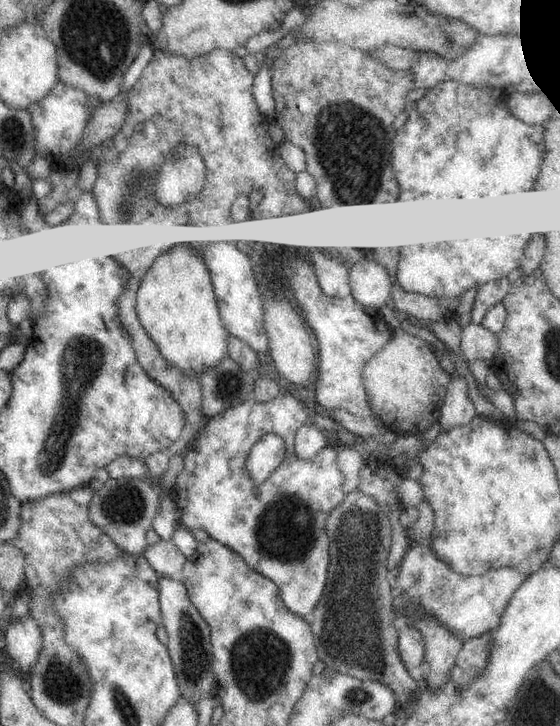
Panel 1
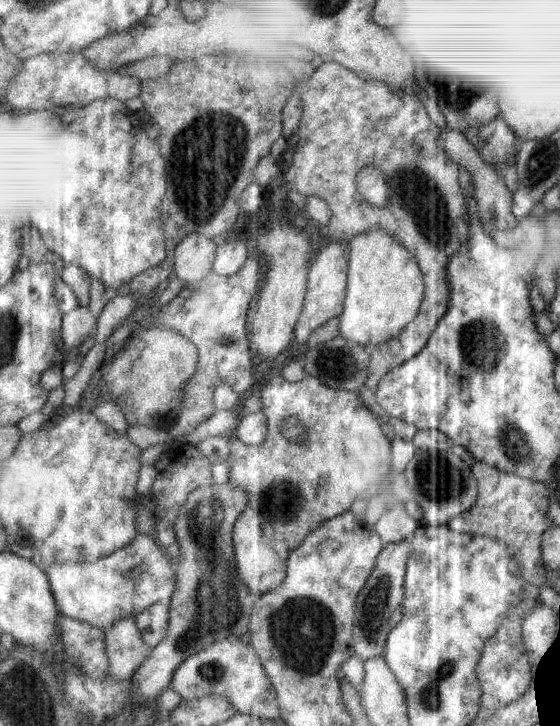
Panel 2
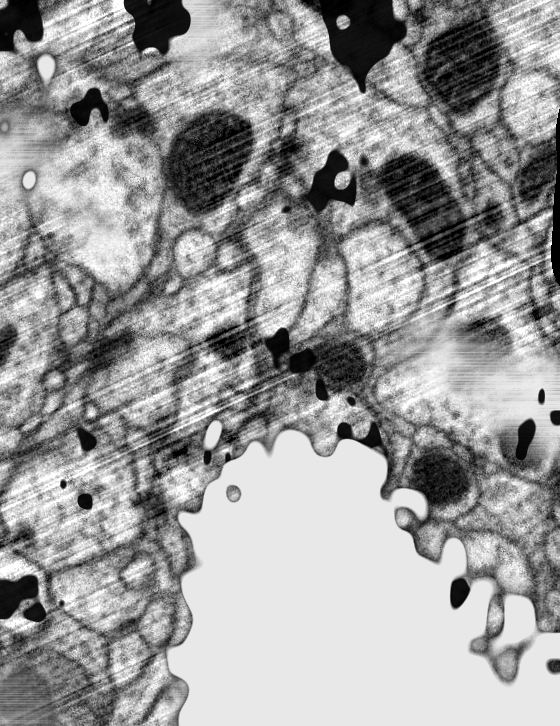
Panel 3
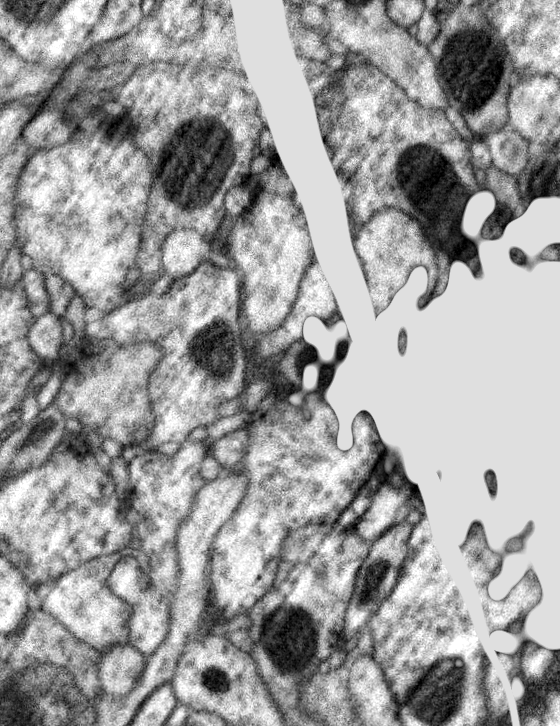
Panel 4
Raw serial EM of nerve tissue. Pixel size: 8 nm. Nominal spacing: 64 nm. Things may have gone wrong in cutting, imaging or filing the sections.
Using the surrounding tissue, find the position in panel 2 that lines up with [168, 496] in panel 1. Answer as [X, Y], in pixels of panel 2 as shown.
[395, 466]

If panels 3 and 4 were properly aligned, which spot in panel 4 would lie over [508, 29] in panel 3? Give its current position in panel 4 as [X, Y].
[514, 27]

